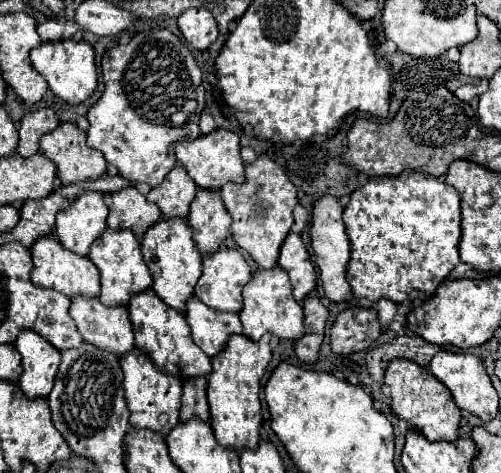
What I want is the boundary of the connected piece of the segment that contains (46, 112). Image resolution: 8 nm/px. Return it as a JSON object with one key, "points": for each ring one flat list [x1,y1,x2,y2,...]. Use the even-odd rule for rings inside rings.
{"points":[[42,106,38,110,26,112,18,124,20,142,16,152,20,156,32,156,34,152,40,150,40,136,56,126,58,126,58,118,50,106]]}

